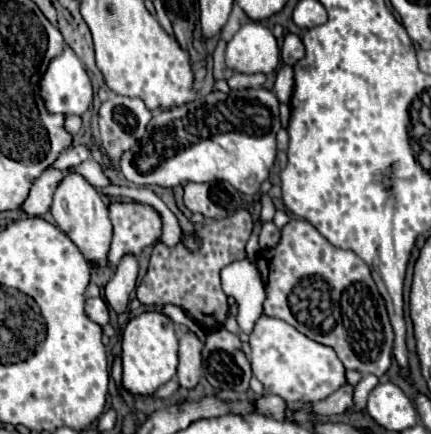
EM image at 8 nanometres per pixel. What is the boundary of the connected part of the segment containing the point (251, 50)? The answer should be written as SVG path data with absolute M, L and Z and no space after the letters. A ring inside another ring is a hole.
M259 22L241 26L227 44L225 64L233 72L269 74L279 65L279 46L269 28Z

